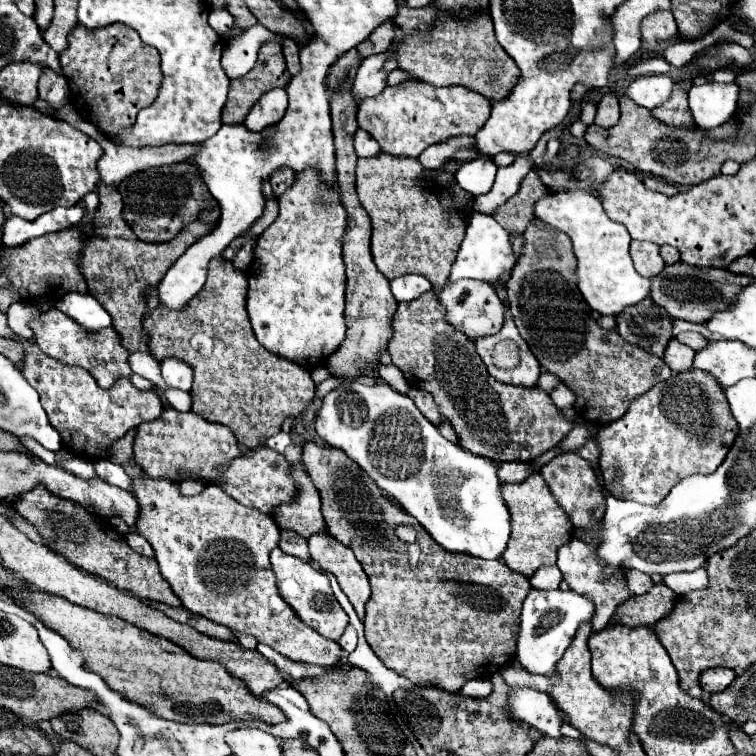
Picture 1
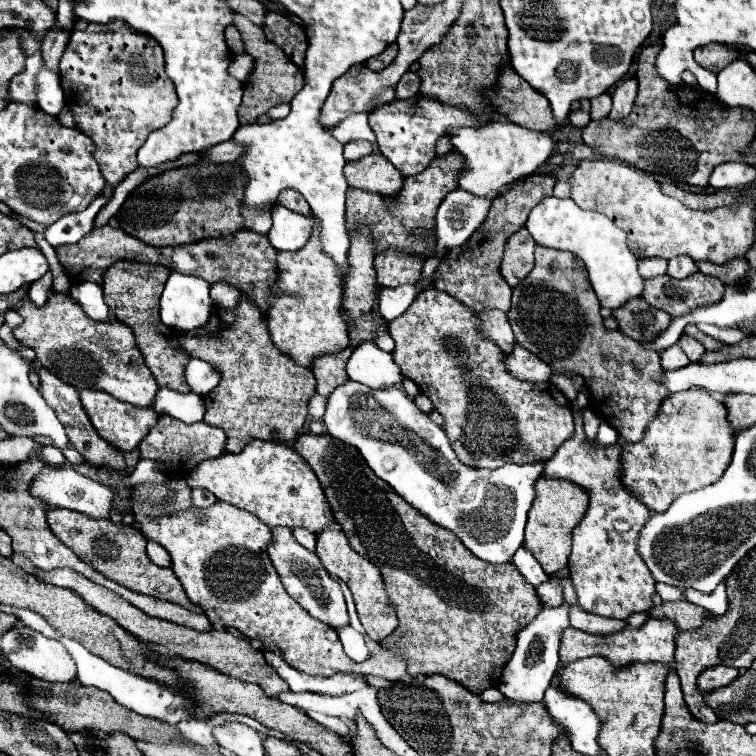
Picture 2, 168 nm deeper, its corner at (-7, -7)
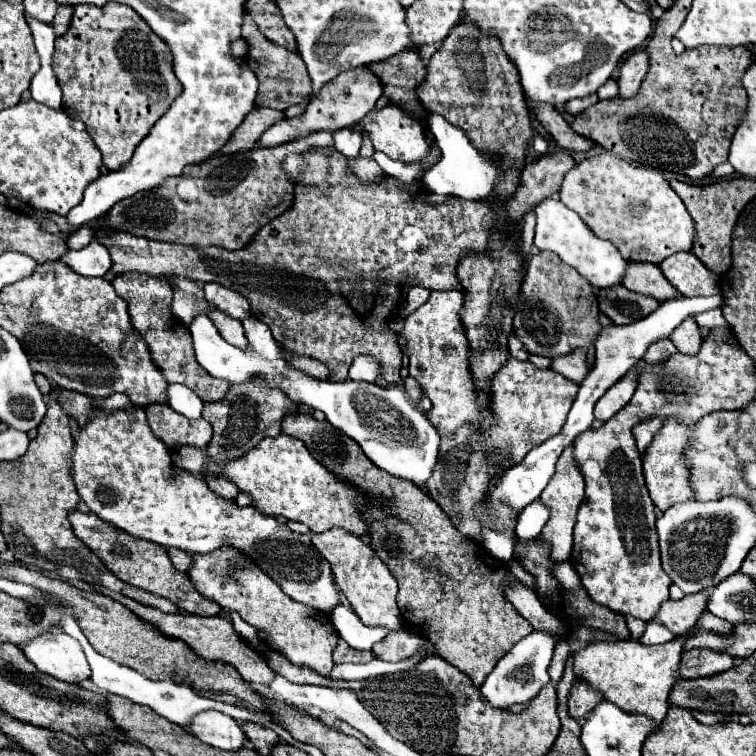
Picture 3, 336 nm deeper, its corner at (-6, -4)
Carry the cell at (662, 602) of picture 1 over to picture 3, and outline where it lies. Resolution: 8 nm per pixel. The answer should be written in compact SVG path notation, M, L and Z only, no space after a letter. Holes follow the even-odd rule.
M704 611L698 621L696 621L696 629L700 631L714 631L714 633L730 633L732 625L728 621L722 621L720 617L714 617L712 613Z

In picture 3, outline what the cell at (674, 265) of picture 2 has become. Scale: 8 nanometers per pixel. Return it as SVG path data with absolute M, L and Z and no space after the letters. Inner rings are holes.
M674 253L660 263L660 269L686 297L714 295L720 291L720 277L708 271L694 253Z

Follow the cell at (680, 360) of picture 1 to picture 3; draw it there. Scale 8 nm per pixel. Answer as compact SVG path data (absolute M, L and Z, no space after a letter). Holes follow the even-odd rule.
M670 339L666 341L656 341L654 345L650 345L650 349L646 351L644 361L646 363L664 363L668 357L672 357L678 349L674 347L674 343Z

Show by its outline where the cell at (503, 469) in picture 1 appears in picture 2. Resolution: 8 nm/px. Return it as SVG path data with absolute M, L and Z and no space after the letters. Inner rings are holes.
M575 422L575 436L565 440L557 454L547 460L543 476L571 480L589 492L589 506L573 530L573 552L569 556L569 578L577 590L579 606L597 616L627 620L635 612L653 608L651 598L657 582L637 552L639 532L651 518L651 510L631 490L623 488L621 470L619 444L597 446Z

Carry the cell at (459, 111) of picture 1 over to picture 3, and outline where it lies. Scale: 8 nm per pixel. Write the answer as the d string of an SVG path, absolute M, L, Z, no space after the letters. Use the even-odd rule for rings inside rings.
M386 105L378 111L370 111L362 119L362 125L370 133L374 149L386 153L394 161L416 163L416 161L422 161L430 153L430 145L426 141L426 119L414 117L398 105Z

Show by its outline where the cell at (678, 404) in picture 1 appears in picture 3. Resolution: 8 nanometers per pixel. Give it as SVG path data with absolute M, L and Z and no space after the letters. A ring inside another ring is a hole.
M668 417L662 425L662 429L654 435L652 443L648 445L648 449L644 451L644 479L646 479L646 487L650 491L650 497L654 501L654 505L660 511L666 511L670 505L692 499L694 497L694 487L690 483L690 465L684 463L684 449L688 445L688 439L692 435L694 425L682 423L678 417Z

